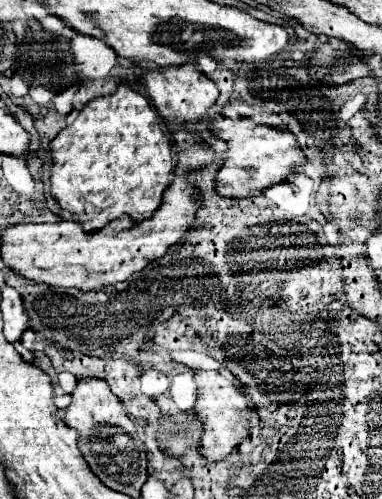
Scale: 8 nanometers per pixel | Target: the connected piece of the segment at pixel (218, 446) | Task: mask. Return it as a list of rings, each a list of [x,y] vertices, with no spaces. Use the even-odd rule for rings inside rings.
[[[196,370],[196,388],[198,388],[198,398],[194,404],[194,414],[202,422],[202,436],[198,440],[200,454],[212,462],[224,460],[230,456],[248,436],[250,436],[250,412],[252,404],[244,396],[244,392],[238,388],[234,380],[224,378],[218,370]]]

